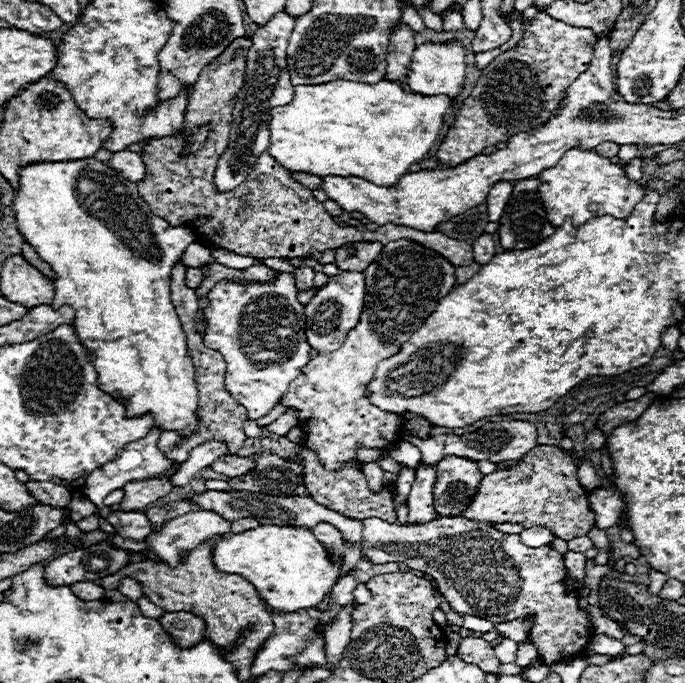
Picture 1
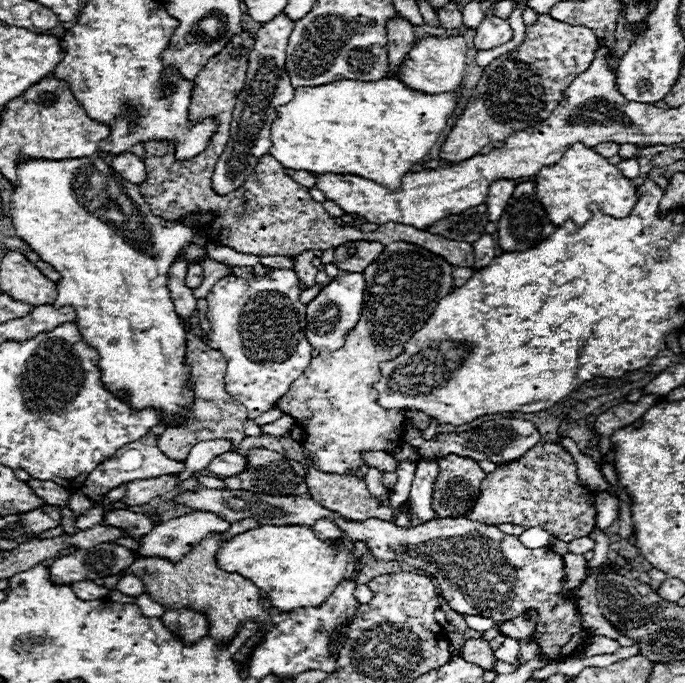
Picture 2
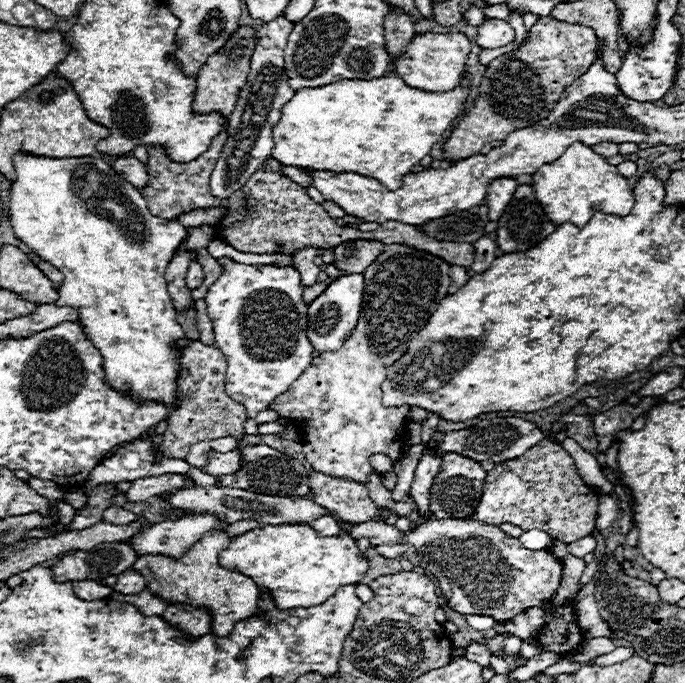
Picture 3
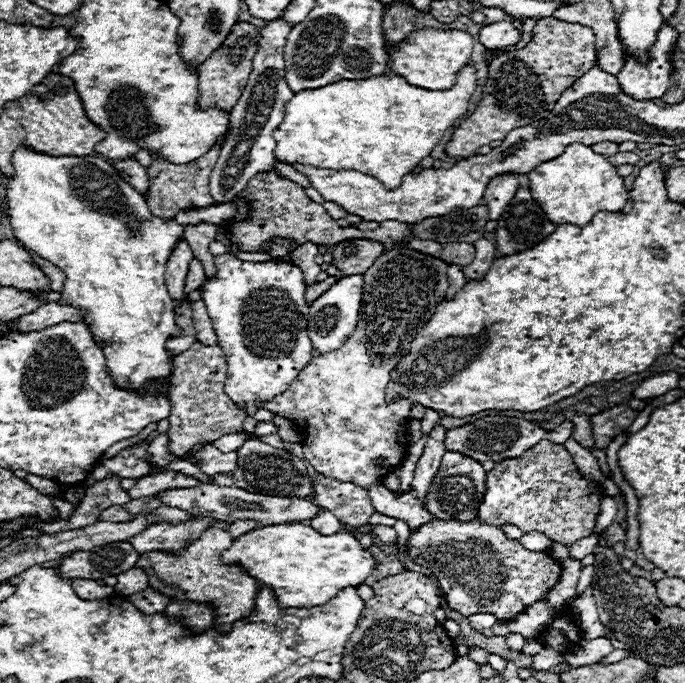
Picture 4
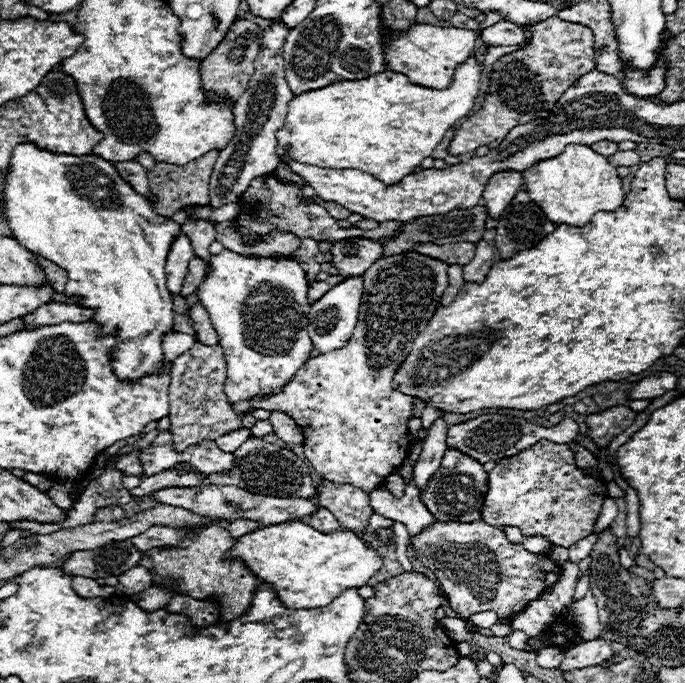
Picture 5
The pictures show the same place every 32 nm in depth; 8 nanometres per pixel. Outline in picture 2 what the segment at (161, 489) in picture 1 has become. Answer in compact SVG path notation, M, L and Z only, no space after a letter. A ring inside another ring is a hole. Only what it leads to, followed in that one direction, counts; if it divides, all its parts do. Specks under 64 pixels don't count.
M164 474L158 478L148 478L148 480L134 480L126 484L126 496L124 496L124 506L144 506L150 500L164 496L172 488L176 488L176 476L174 474Z

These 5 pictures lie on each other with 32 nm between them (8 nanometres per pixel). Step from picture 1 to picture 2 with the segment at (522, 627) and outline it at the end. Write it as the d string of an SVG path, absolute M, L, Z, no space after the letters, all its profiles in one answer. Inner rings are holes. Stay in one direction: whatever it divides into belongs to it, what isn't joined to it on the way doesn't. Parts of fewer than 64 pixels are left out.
M528 612L524 616L514 618L514 620L502 622L498 628L500 628L500 634L504 634L506 638L514 638L518 642L528 642L532 638L532 634L534 634L536 620L538 620L538 614Z

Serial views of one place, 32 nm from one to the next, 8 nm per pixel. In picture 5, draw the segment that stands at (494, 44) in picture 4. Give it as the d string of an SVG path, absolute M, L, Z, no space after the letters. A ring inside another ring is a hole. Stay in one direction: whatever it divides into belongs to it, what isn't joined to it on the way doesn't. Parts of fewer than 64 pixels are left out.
M502 20L480 30L480 40L486 46L514 46L524 42L524 30L518 30L516 24Z

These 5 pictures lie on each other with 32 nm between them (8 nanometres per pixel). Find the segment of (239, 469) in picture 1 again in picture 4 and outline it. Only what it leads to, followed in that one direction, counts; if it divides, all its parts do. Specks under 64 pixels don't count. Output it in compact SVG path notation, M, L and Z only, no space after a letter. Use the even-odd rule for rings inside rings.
M206 446L198 454L198 458L202 460L202 464L200 464L202 472L208 474L208 476L216 476L216 474L224 474L224 472L226 474L234 472L236 466L238 466L238 454L236 452L224 454L224 452L216 450L214 446Z

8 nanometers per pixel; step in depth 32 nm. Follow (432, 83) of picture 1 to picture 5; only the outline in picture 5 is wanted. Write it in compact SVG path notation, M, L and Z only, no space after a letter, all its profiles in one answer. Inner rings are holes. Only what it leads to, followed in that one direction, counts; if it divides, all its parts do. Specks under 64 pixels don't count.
M416 24L408 34L402 38L388 38L388 32L384 30L384 54L388 60L388 68L394 72L404 74L412 84L444 90L450 86L456 68L470 58L476 34L470 30L460 28L436 28L430 24Z

